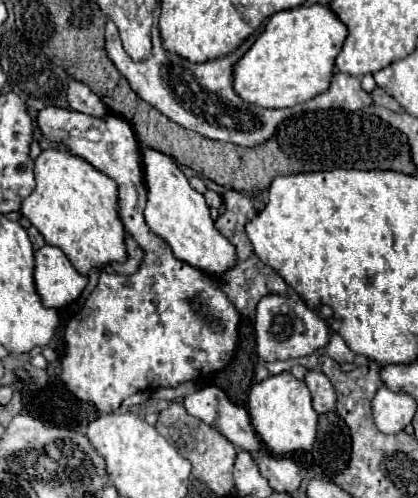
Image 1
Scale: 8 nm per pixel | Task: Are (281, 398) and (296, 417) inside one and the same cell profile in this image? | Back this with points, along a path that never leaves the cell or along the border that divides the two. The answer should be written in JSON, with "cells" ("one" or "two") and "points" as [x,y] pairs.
{"cells":"one","points":[[285,410]]}

